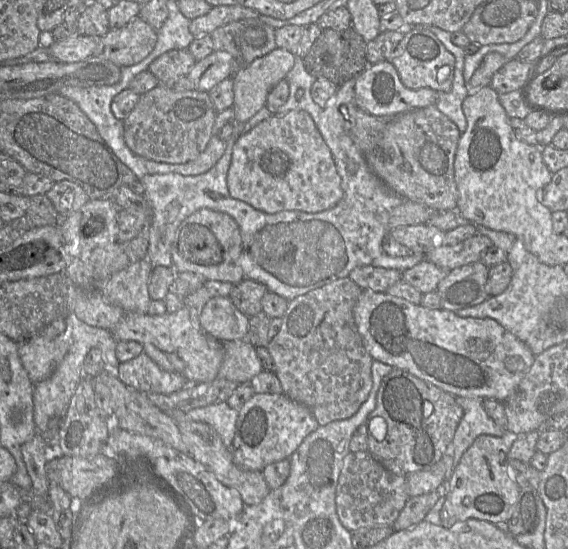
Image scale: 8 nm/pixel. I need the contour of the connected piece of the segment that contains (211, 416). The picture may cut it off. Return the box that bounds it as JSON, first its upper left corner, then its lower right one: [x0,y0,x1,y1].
[186,402,238,448]

